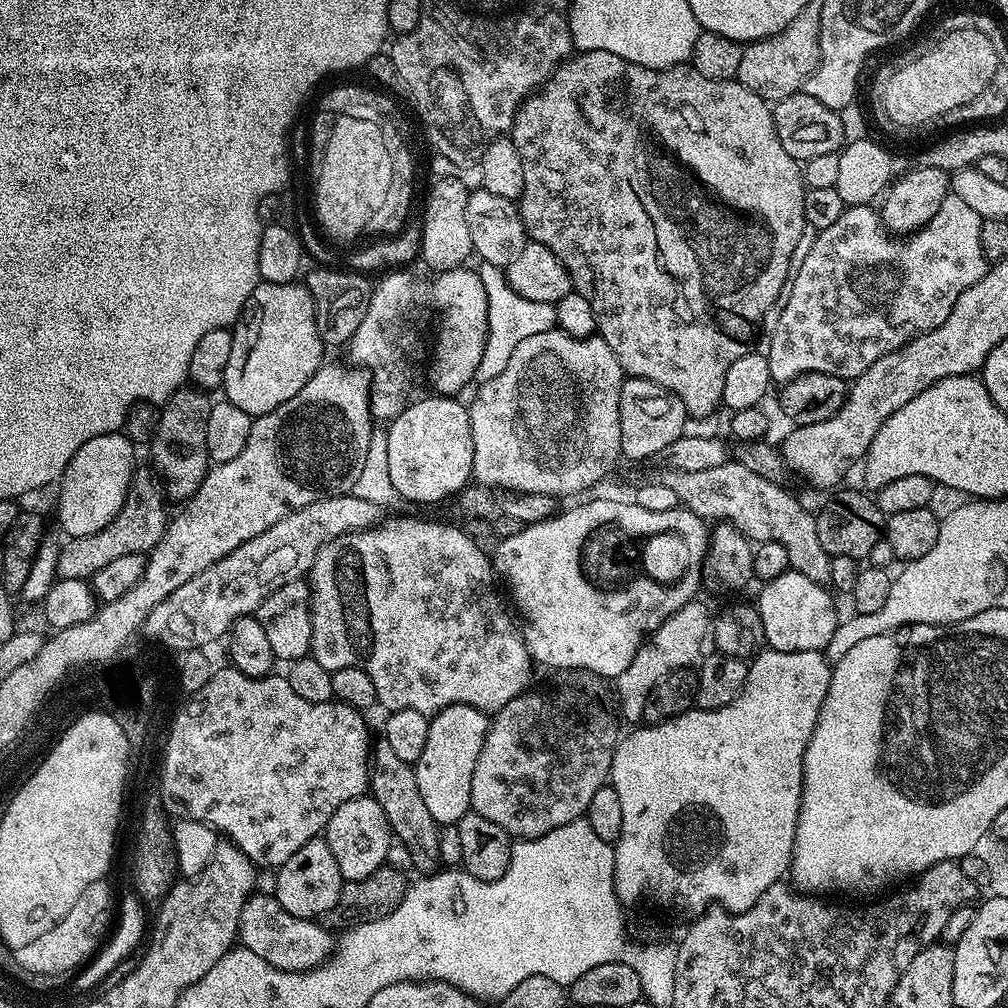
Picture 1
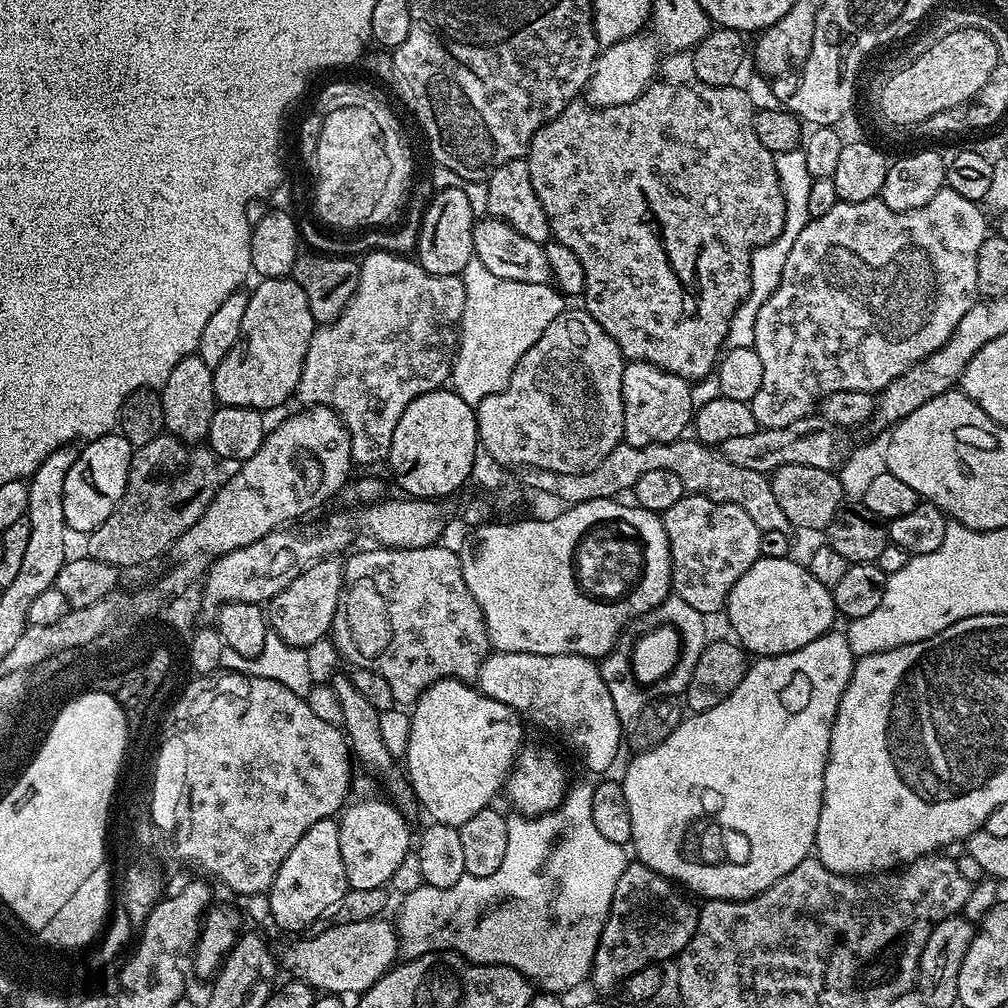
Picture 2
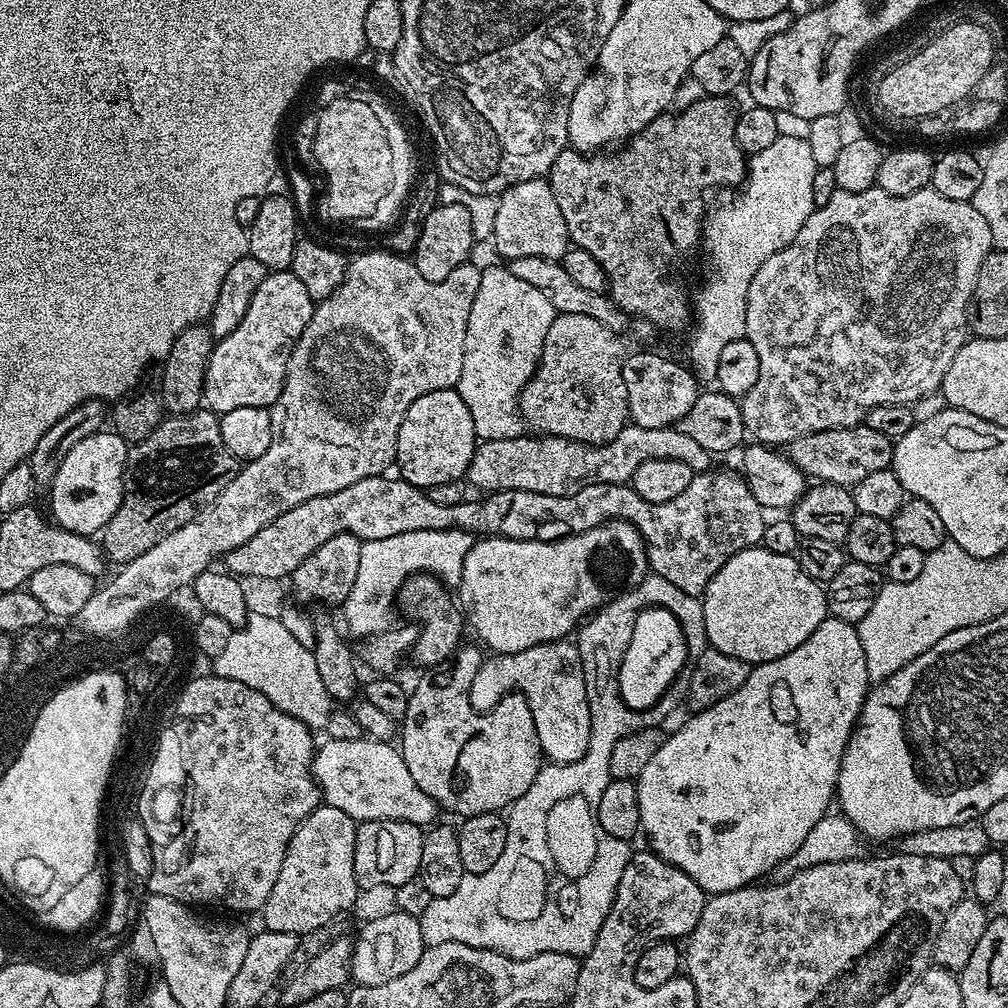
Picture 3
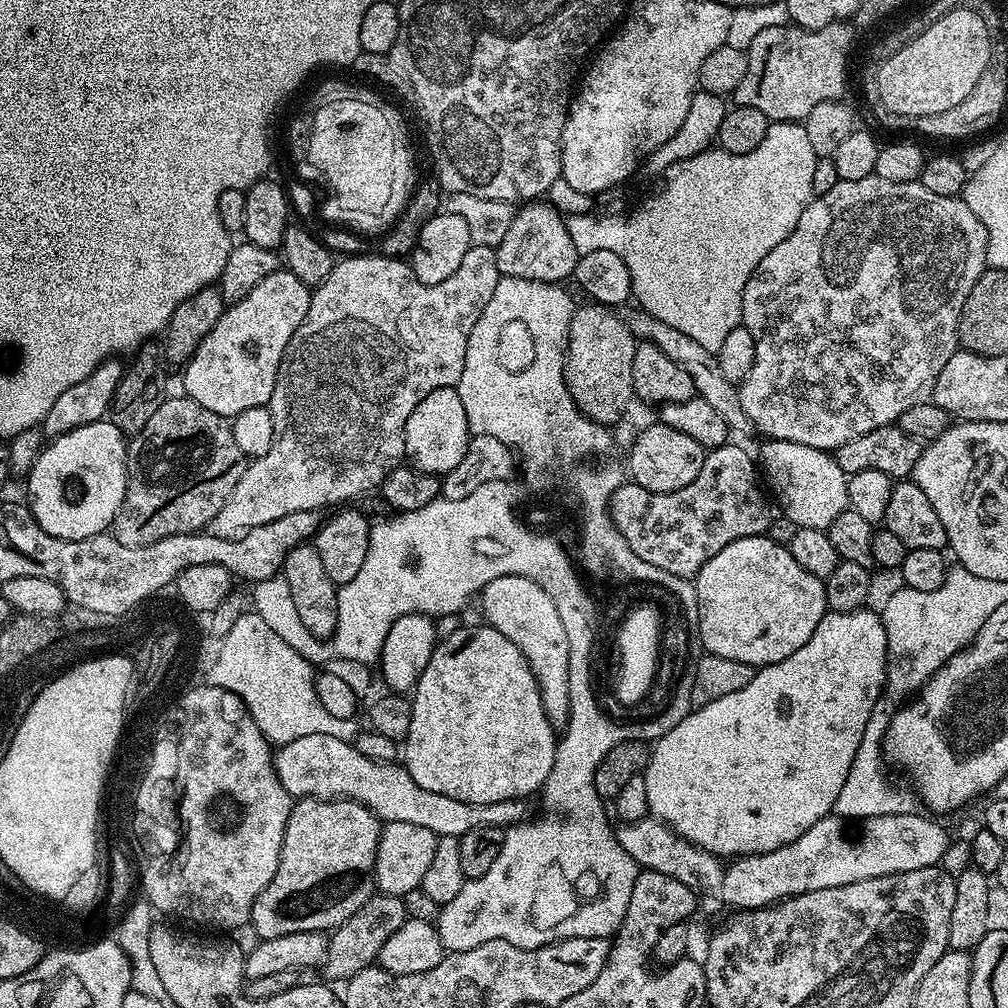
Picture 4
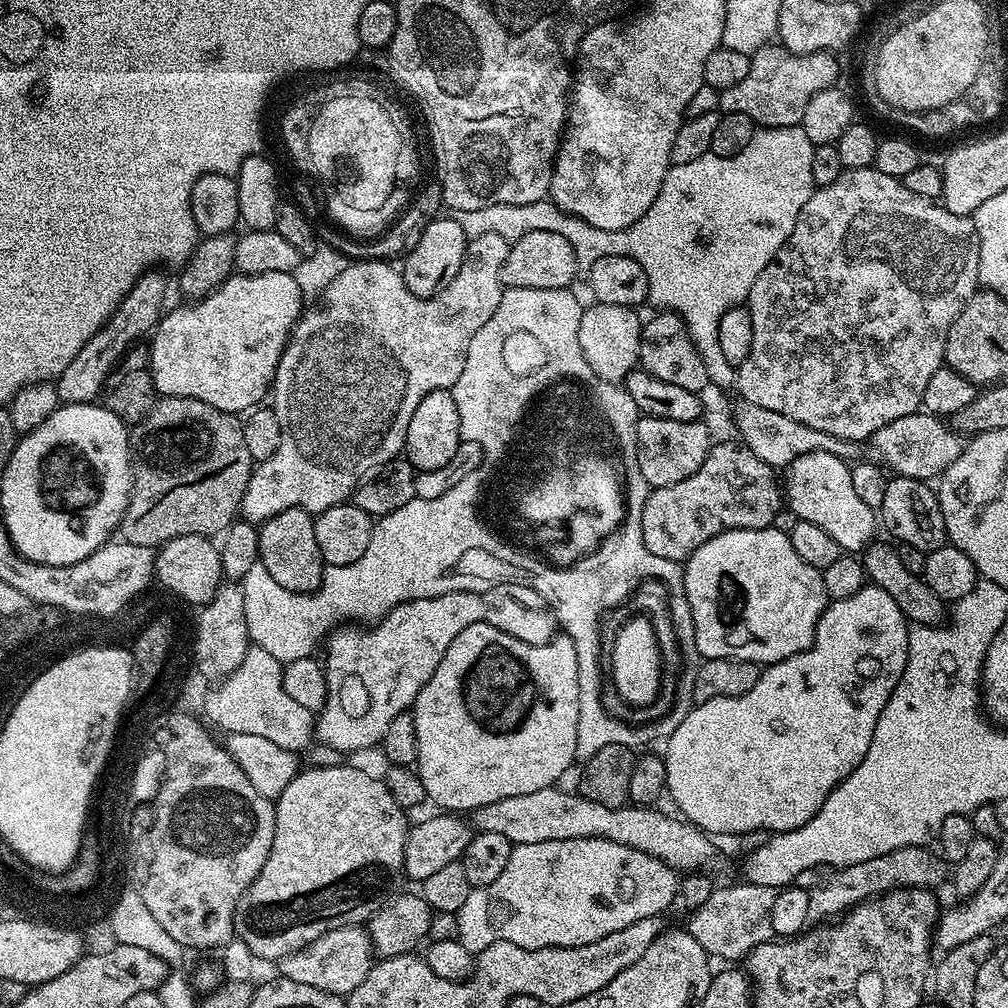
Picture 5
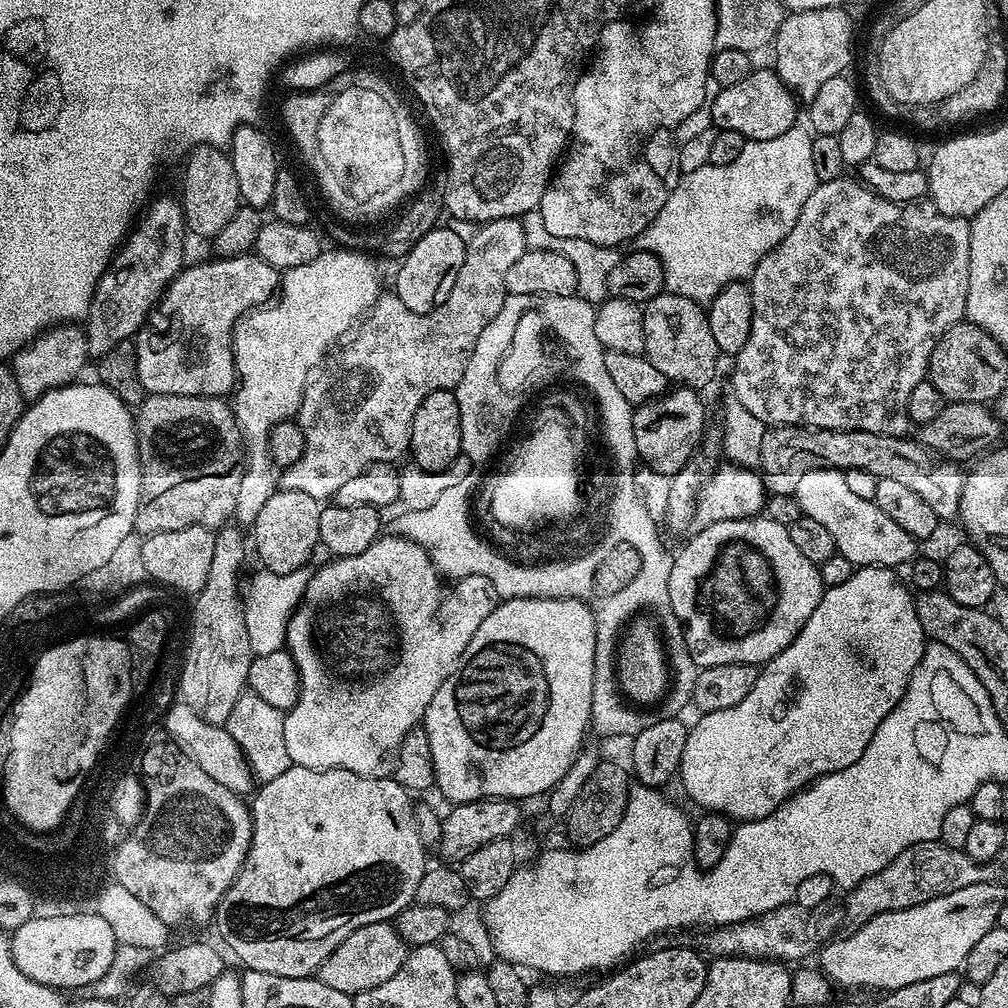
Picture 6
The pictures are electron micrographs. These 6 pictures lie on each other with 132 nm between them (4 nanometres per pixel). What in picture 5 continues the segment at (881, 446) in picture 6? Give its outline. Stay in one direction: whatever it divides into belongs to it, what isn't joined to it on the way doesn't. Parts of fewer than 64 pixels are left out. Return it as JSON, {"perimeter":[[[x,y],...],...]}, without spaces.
{"perimeter":[[[740,400],[732,416],[736,419],[736,432],[739,443],[749,448],[762,462],[766,462],[774,470],[784,470],[794,458],[810,452],[825,452],[839,456],[848,462],[853,459],[858,448],[857,441],[834,438],[832,434],[822,434],[822,430],[814,430],[814,426],[802,426],[802,422],[794,422],[794,418],[786,418],[786,414],[774,414],[774,410],[766,410],[762,406],[754,406],[750,402]]]}

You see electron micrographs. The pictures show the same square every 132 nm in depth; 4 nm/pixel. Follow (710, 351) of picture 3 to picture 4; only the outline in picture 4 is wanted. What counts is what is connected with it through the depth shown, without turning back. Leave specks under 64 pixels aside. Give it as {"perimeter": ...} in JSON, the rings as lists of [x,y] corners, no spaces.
{"perimeter":[[[772,122],[766,138],[750,154],[709,150],[678,162],[664,171],[660,189],[628,217],[576,212],[567,217],[566,230],[570,230],[570,242],[581,256],[594,250],[614,250],[632,275],[635,303],[654,318],[694,338],[705,350],[716,352],[730,330],[741,327],[742,294],[758,262],[798,226],[802,210],[812,201],[817,159],[803,123]]]}

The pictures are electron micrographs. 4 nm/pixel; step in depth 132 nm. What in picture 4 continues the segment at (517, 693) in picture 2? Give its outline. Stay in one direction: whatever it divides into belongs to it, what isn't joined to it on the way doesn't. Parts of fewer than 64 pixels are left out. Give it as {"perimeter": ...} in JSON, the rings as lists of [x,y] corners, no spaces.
{"perimeter":[[[504,575],[504,577],[492,580],[492,582],[483,588],[479,595],[479,600],[485,616],[483,616],[485,623],[510,638],[523,651],[523,656],[527,658],[532,673],[534,673],[539,684],[543,708],[546,710],[548,720],[551,721],[553,727],[563,727],[567,723],[569,712],[570,642],[567,641],[567,633],[558,614],[555,601],[536,581],[520,575]]]}

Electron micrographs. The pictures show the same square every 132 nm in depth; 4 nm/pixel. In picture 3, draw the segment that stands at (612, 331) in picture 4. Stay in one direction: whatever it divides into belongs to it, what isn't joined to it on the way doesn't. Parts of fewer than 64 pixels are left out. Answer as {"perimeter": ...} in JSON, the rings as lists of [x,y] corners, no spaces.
{"perimeter":[[[565,312],[556,315],[550,322],[536,373],[520,395],[518,411],[525,425],[533,433],[560,436],[580,444],[605,444],[614,439],[630,420],[622,378],[626,349],[620,340],[598,318]]]}

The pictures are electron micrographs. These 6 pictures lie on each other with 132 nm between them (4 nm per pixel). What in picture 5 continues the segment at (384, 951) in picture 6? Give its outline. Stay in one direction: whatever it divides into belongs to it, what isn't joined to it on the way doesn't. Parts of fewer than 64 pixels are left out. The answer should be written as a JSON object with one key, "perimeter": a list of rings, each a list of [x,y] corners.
{"perimeter":[[[347,924],[334,930],[326,930],[322,938],[314,938],[302,950],[286,954],[278,962],[279,975],[290,982],[302,982],[302,986],[314,986],[341,998],[347,998],[366,978],[374,963],[372,940],[361,925]]]}

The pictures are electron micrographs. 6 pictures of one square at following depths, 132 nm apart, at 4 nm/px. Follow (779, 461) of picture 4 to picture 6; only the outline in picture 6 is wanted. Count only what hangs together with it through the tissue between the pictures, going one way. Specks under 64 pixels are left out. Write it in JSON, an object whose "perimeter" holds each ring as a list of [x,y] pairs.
{"perimeter":[[[815,468],[802,474],[794,495],[800,503],[801,513],[826,526],[826,531],[834,537],[837,553],[850,558],[854,566],[896,570],[899,564],[907,565],[917,558],[918,541],[906,534],[906,530],[902,530],[902,526],[895,524],[887,514],[882,514],[875,500],[854,495],[846,487],[846,478],[839,468]]]}

